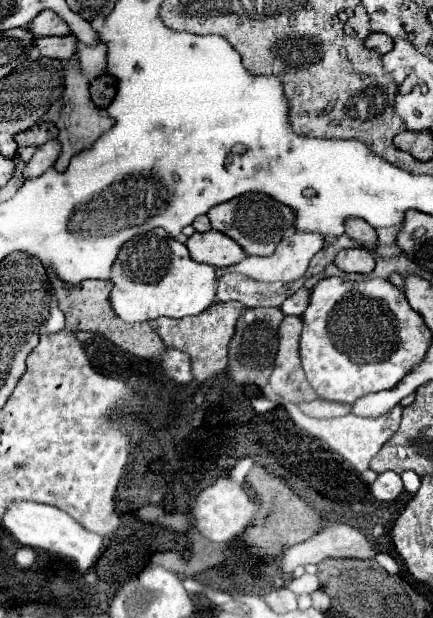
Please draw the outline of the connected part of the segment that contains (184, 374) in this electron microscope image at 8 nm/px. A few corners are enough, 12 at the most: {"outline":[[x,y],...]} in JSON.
{"outline":[[170,348],[164,372],[178,384],[192,382],[190,356]]}

